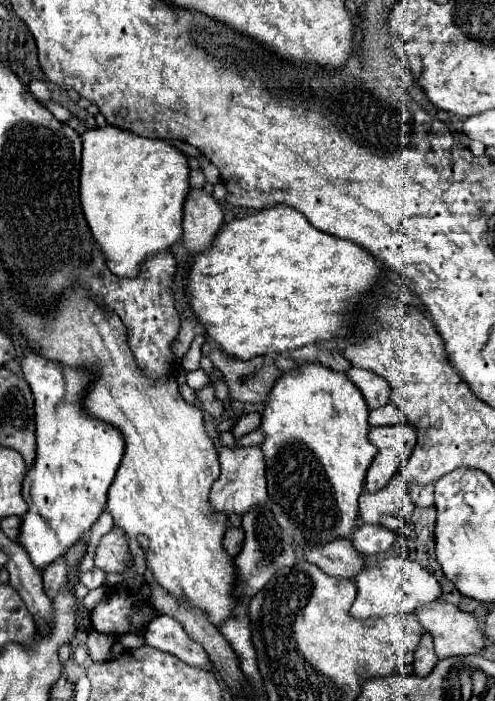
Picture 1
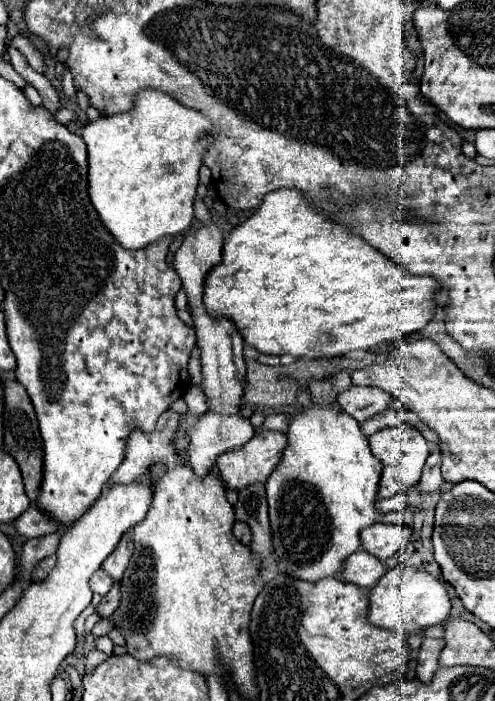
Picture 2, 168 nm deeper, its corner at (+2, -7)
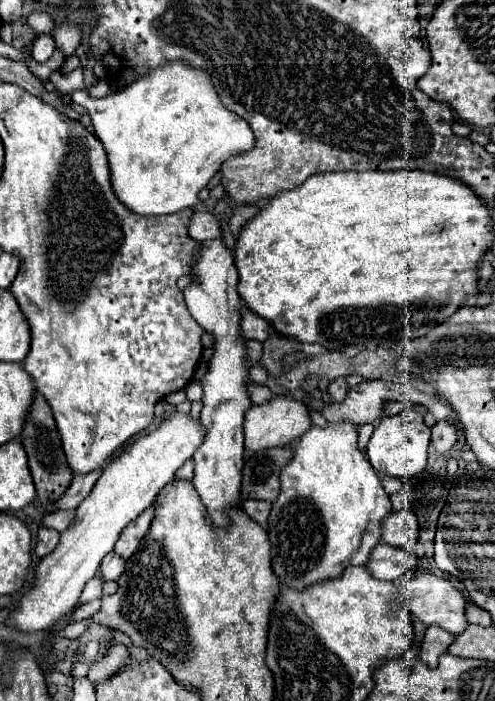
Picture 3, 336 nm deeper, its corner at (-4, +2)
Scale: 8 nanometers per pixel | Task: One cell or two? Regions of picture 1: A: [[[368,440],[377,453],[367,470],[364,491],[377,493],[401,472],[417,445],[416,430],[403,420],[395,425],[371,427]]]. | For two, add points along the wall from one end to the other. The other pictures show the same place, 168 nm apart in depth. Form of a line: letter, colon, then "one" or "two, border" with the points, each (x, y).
A: one

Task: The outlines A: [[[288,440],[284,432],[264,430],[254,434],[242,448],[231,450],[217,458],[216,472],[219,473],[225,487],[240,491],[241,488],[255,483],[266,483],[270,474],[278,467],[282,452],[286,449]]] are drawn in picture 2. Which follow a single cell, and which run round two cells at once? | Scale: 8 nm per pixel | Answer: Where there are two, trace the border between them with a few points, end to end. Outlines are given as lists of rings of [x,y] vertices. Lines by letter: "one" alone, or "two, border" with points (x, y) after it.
A: one

